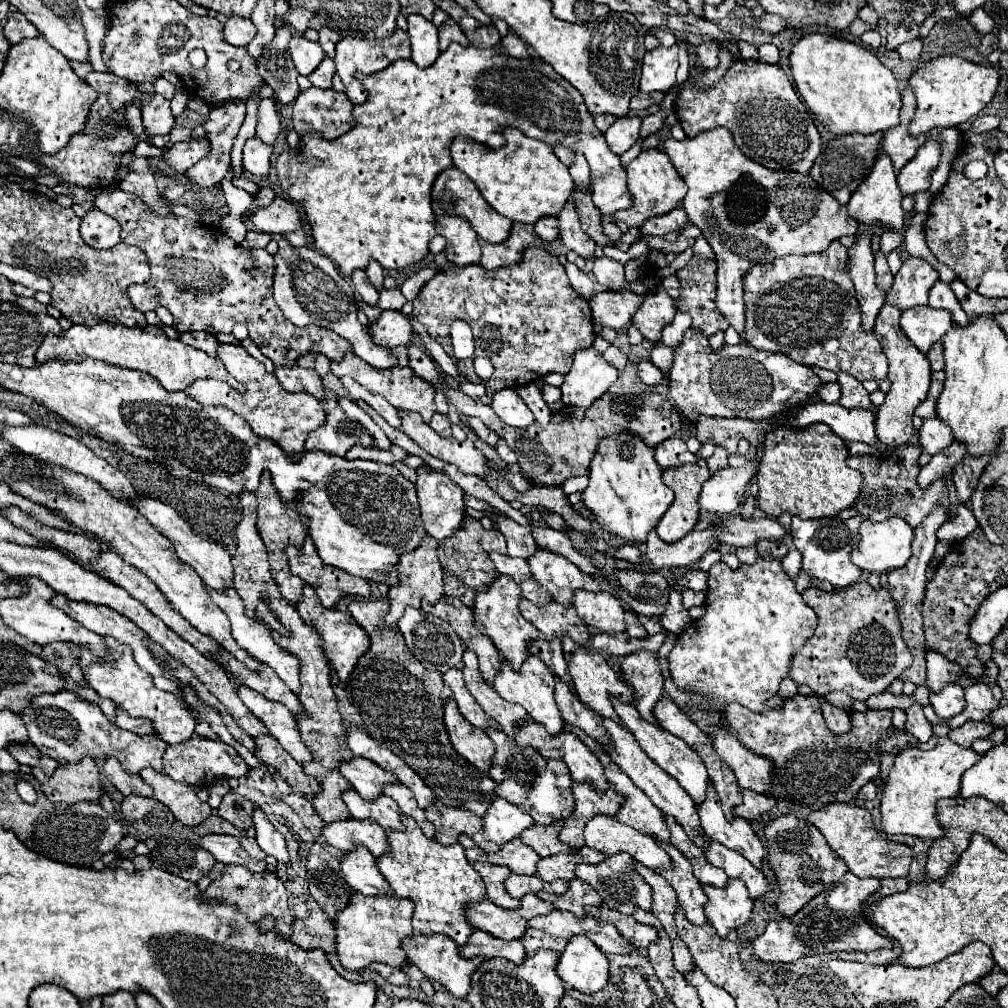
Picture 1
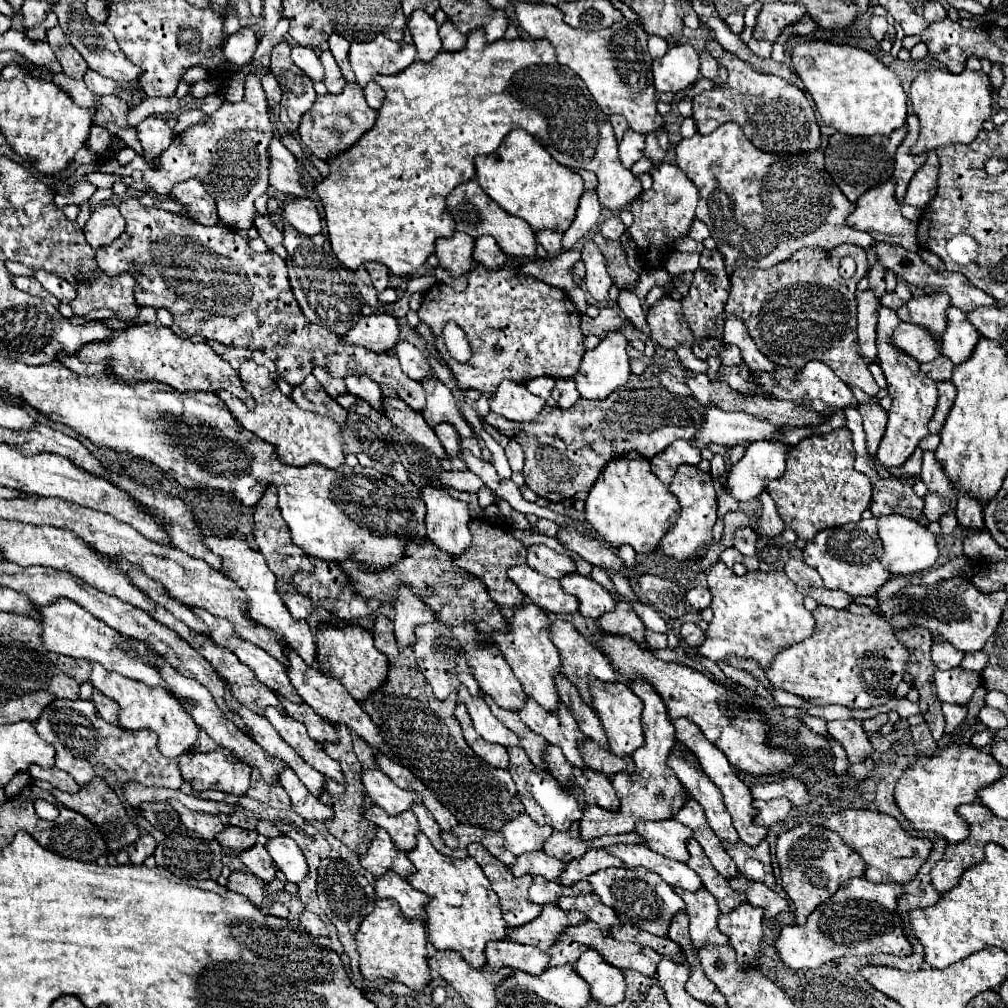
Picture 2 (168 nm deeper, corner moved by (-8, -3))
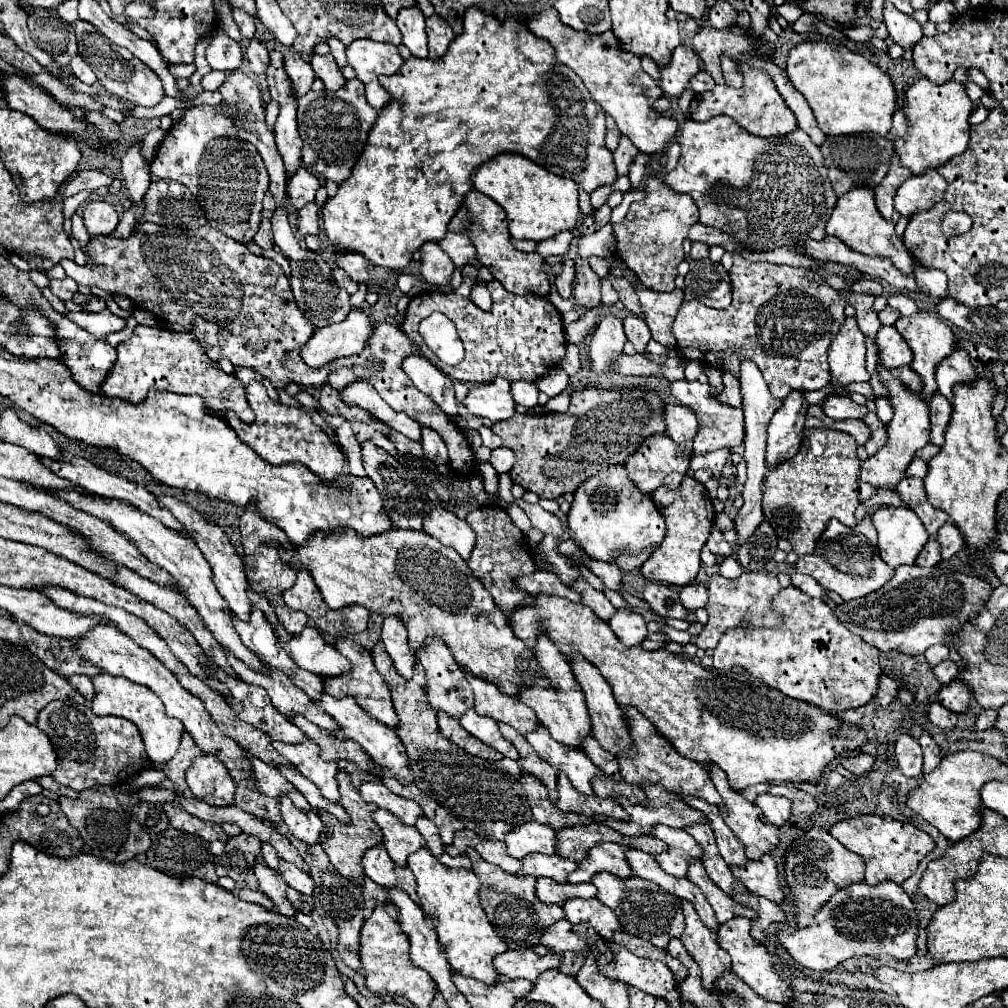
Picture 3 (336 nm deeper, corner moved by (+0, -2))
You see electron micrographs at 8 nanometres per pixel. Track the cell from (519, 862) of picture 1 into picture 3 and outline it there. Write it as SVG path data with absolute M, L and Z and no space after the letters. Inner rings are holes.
M527 854L523 860L521 860L521 870L517 874L525 876L547 876L547 878L553 878L555 882L565 882L569 872L573 872L577 868L575 862L567 860L567 858L561 858L557 854L553 856L545 856L545 854Z

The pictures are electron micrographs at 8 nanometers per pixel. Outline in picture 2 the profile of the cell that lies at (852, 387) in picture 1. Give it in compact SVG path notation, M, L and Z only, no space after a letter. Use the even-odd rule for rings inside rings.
M865 403L859 405L859 413L863 417L865 435L867 435L867 453L875 455L881 443L881 437L887 427L887 413L879 403Z

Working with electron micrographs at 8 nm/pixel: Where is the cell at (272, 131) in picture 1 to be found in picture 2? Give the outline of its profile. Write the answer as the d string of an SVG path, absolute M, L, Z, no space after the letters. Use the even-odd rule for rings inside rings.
M267 71L267 73L263 75L261 83L263 83L263 89L265 89L265 93L267 93L267 103L269 103L269 107L277 107L279 101L281 101L281 87L279 87L275 75L273 75L271 71Z

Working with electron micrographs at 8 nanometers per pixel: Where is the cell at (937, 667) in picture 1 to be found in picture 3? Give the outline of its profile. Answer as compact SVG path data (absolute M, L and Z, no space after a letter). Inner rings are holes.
M953 680L949 684L943 684L941 690L939 690L939 694L937 694L937 700L945 708L949 708L951 712L955 712L955 714L961 714L961 712L967 710L969 698L971 698L969 688L963 682L959 682L959 680Z

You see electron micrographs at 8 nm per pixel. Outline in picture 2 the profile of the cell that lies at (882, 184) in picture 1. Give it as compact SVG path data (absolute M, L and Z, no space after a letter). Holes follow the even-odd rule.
M887 181L879 187L873 187L867 193L863 193L855 203L855 211L845 219L845 223L853 229L869 233L875 241L883 241L883 243L889 243L889 245L901 245L907 251L917 251L919 249L919 245L917 245L917 225L907 221L901 215L899 207L901 205L895 199L895 183ZM879 235L889 235L889 237L897 237L897 239L879 239Z

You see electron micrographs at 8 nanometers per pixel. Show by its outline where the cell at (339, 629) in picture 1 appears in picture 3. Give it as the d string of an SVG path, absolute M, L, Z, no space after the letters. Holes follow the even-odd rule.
M339 638L335 642L335 650L339 654L343 654L349 662L351 662L351 672L349 674L343 674L343 676L323 676L325 680L325 692L331 694L331 696L353 696L357 700L357 704L367 712L371 714L373 718L377 718L379 722L387 724L387 726L397 726L397 716L395 716L395 710L391 706L391 692L389 692L389 684L385 682L385 678L375 670L375 664L373 664L373 658L371 658L371 652L365 650L363 646L359 646L357 642L349 640L349 638Z

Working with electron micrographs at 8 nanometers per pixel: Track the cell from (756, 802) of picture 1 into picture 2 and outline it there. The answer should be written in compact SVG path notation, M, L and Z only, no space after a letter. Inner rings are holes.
M771 799L771 801L755 801L755 809L759 809L759 815L755 817L757 825L771 827L775 823L781 823L789 811L791 811L791 801L787 799Z

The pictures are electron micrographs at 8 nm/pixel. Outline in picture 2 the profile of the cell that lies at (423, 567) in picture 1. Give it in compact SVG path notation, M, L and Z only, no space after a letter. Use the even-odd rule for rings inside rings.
M403 585L395 601L395 619L393 619L397 645L413 647L415 629L431 621L435 621L435 613L417 595L413 595L413 591L407 585Z

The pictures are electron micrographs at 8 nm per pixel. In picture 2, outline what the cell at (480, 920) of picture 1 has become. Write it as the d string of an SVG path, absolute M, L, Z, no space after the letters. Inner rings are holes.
M543 905L543 911L535 921L517 929L507 929L507 939L547 951L561 939L561 933L565 933L567 927L581 923L587 923L587 917L577 911L563 911L557 905Z

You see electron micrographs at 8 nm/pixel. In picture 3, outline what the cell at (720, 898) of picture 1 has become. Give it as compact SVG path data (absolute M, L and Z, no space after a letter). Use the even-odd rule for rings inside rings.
M735 916L729 922L725 922L725 924L719 926L717 942L731 956L731 970L745 984L749 984L759 996L763 996L767 1000L777 1000L781 1004L789 1004L791 1002L791 988L789 988L789 984L783 982L777 976L777 972L773 970L773 962L769 958L769 952L749 934L749 930L751 930L751 920L749 918L743 918L743 916Z

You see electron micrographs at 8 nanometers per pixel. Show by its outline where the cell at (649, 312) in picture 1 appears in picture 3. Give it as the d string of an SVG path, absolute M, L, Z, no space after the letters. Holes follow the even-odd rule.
M637 288L641 310L645 314L645 322L651 330L653 340L663 344L665 348L673 350L677 348L677 340L673 338L673 318L683 302L683 290L673 292L657 292L649 288Z

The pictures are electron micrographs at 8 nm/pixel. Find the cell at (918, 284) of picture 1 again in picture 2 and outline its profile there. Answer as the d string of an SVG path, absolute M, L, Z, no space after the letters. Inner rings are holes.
M923 295L913 297L909 303L903 303L903 307L897 311L901 321L915 323L925 327L937 341L941 341L941 335L947 327L947 309L951 307L949 295Z

